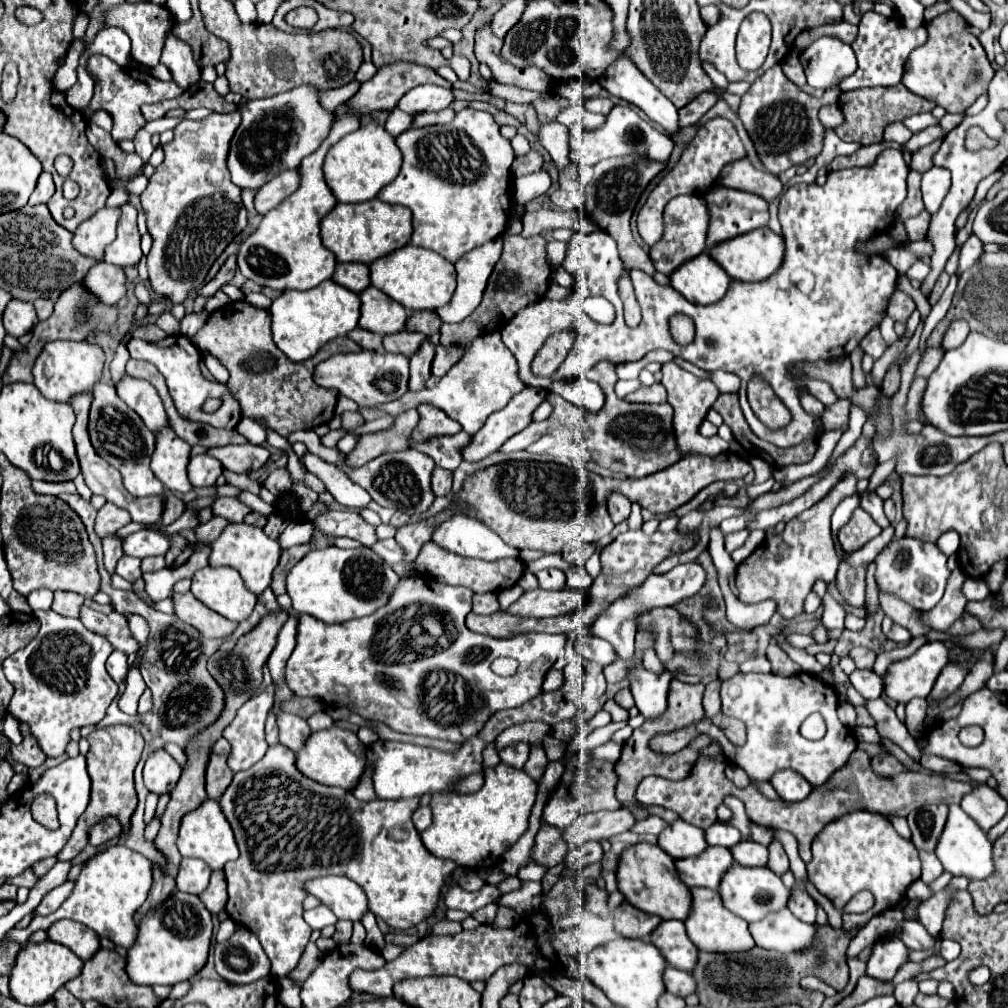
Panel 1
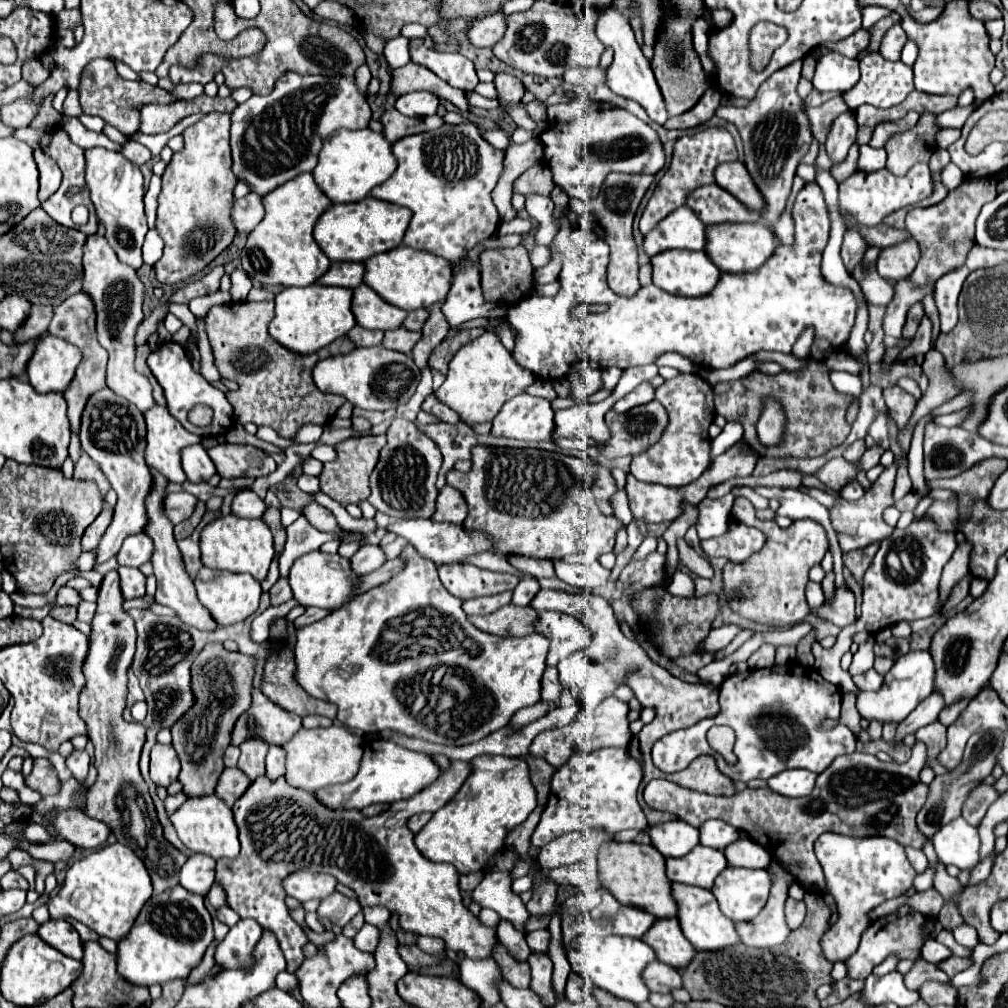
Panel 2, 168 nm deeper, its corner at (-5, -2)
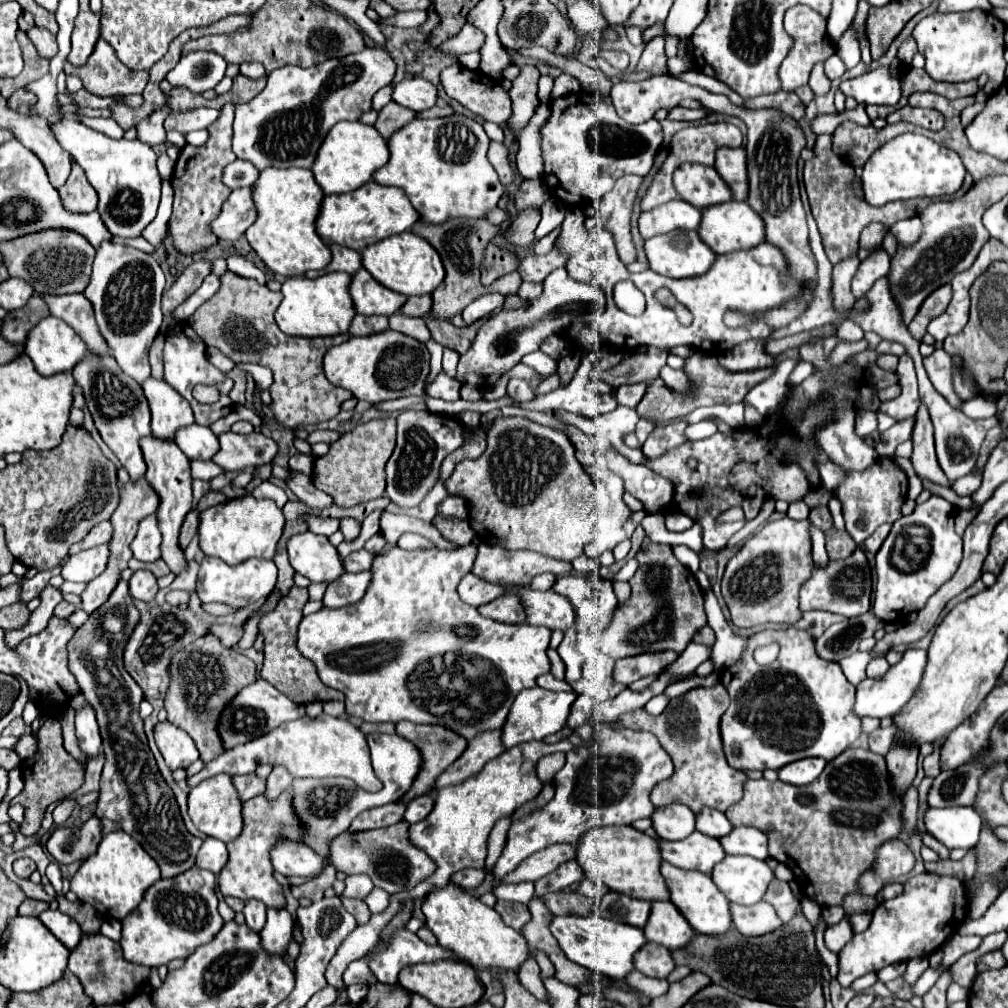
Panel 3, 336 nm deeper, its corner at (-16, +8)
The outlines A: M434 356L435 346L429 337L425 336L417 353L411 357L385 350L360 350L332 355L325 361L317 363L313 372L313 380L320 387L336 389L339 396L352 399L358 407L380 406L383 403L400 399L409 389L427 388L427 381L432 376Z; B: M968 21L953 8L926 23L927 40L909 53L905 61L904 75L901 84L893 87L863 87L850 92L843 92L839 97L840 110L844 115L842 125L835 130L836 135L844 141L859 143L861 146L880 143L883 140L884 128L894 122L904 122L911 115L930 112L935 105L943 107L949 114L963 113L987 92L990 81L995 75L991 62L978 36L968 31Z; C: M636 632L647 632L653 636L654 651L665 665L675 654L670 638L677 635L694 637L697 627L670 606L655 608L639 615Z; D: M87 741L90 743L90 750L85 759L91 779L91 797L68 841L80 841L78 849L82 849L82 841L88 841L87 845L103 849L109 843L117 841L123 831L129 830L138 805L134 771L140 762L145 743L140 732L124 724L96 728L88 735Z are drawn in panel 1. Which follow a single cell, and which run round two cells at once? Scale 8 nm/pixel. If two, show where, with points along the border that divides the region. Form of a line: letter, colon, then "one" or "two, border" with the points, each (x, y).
A: two, border (409, 357), (408, 386), (410, 388)
B: two, border (901, 84), (911, 92), (931, 100), (935, 104)
C: one
D: two, border (123, 830), (112, 816), (107, 816), (88, 830), (88, 840)

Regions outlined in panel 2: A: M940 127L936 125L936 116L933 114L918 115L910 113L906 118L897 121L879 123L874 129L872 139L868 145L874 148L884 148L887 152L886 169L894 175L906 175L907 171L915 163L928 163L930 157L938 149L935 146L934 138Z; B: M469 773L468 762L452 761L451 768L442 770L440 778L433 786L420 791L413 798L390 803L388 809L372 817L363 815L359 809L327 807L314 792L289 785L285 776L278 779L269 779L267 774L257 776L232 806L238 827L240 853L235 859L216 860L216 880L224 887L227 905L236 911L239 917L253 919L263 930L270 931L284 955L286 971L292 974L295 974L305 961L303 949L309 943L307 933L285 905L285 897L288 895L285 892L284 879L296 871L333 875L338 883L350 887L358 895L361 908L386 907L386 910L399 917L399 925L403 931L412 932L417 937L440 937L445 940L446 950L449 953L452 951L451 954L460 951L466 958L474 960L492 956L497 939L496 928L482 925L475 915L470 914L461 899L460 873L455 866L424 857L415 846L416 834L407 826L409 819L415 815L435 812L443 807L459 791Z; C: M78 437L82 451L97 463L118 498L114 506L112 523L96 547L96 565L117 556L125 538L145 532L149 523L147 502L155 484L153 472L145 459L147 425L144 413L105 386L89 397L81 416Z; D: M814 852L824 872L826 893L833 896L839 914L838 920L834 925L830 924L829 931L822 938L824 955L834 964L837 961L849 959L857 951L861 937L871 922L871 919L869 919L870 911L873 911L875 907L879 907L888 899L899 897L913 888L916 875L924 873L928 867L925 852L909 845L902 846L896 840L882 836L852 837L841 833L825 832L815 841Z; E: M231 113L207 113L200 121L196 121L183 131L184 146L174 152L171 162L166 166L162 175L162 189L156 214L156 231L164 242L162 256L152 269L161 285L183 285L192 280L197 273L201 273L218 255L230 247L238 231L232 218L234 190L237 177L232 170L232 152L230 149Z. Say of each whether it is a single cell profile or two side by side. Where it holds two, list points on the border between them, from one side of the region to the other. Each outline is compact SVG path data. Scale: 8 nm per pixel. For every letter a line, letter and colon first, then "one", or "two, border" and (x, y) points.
A: two, border (920, 116), (911, 128), (893, 134), (884, 143), (884, 147)
B: one
C: one
D: two, border (904, 846), (904, 853), (917, 873)
E: one

